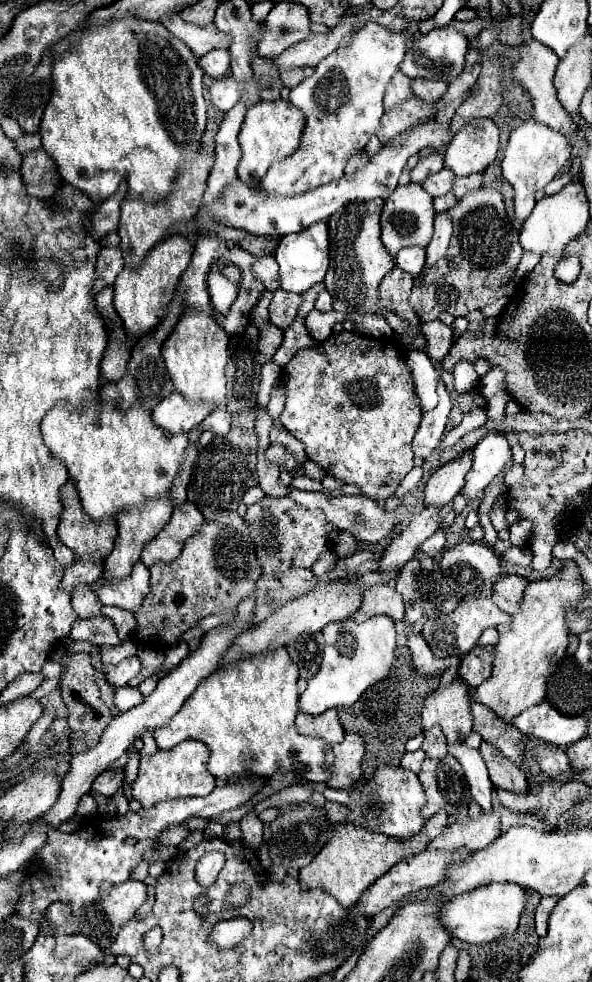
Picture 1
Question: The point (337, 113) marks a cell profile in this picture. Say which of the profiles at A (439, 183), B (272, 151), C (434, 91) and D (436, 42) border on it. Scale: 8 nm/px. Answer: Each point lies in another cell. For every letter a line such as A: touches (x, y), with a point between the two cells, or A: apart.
A: apart
B: touches (299, 140)
C: touches (410, 87)
D: touches (401, 62)

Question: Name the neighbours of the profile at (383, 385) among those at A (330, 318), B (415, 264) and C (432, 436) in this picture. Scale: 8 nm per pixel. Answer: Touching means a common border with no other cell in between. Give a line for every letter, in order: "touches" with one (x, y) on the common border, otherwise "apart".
A: touches (325, 340)
B: apart
C: touches (414, 435)

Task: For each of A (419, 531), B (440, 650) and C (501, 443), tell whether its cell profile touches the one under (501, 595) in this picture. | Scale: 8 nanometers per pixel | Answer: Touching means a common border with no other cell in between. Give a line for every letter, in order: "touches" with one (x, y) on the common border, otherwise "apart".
A: apart
B: touches (501, 608)
C: apart

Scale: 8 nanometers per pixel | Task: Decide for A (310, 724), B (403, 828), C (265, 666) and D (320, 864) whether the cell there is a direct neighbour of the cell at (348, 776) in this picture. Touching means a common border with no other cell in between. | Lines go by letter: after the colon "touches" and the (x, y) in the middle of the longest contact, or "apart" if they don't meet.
A: touches (341, 742)
B: touches (355, 782)
C: touches (332, 764)
D: apart

